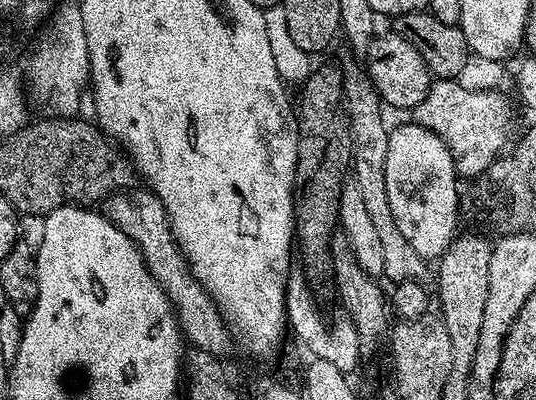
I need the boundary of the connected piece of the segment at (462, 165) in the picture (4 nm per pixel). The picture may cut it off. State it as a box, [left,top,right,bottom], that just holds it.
[413,79,511,179]

